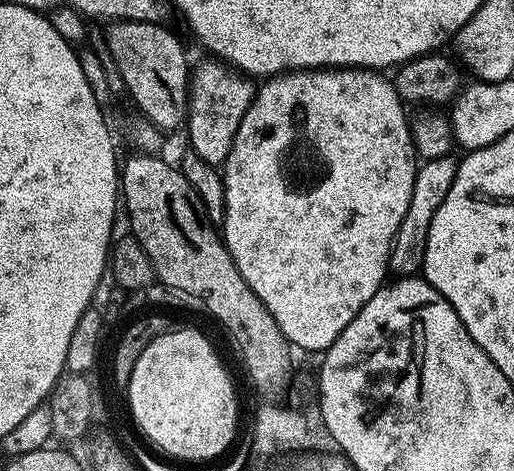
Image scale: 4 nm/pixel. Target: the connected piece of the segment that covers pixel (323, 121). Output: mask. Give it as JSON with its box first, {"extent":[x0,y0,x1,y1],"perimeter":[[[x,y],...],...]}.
{"extent":[222,66,418,354],"perimeter":[[[341,66],[339,68],[327,67],[314,68],[311,70],[289,70],[265,79],[263,83],[257,87],[256,96],[252,99],[252,105],[248,107],[246,114],[242,118],[242,122],[238,126],[238,134],[234,134],[234,142],[230,146],[228,159],[225,160],[222,165],[222,179],[224,182],[223,242],[226,247],[228,247],[228,253],[234,258],[234,262],[238,266],[242,278],[246,278],[250,290],[254,290],[254,294],[258,294],[258,298],[262,298],[266,310],[270,310],[270,314],[274,314],[274,322],[278,322],[278,326],[282,330],[284,337],[288,339],[289,345],[295,346],[297,349],[299,349],[298,347],[305,348],[306,351],[317,352],[317,354],[327,350],[327,348],[336,341],[338,334],[342,334],[342,330],[346,330],[346,326],[350,326],[350,322],[358,314],[358,310],[362,310],[362,306],[366,306],[366,302],[370,302],[370,298],[374,298],[376,291],[384,287],[386,277],[389,275],[388,259],[392,253],[392,245],[396,243],[398,226],[402,226],[402,218],[406,218],[406,206],[410,206],[410,194],[414,194],[414,178],[416,177],[416,169],[418,167],[418,157],[416,149],[412,147],[412,129],[410,127],[409,117],[407,115],[404,117],[404,108],[400,105],[401,93],[398,91],[398,88],[398,93],[396,93],[395,86],[388,84],[388,80],[384,76],[387,75],[381,74],[376,70],[369,70],[367,68],[346,68]]]}

